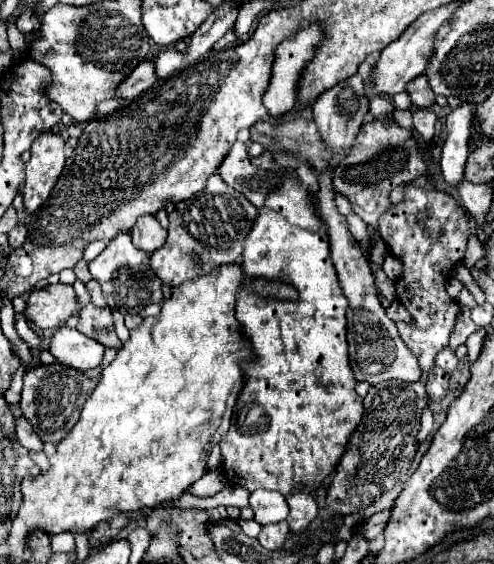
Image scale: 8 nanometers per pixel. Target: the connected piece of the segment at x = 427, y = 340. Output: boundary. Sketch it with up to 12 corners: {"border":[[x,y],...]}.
{"border":[[408,185],[380,217],[404,263],[398,335],[422,373],[448,345],[460,305],[446,293],[470,235],[458,201]]}

